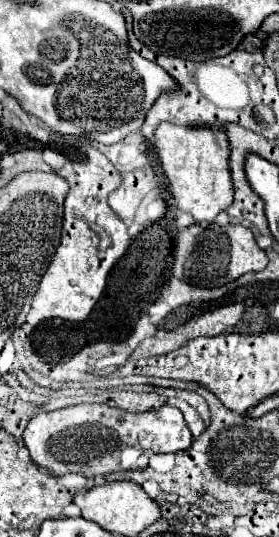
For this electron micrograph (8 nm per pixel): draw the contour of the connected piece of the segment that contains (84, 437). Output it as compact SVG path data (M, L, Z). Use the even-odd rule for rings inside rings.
M74 404L34 416L22 438L34 464L46 468L54 476L78 472L86 478L122 470L144 470L152 454L180 452L192 446L192 434L182 412L172 406L134 414L104 404Z

